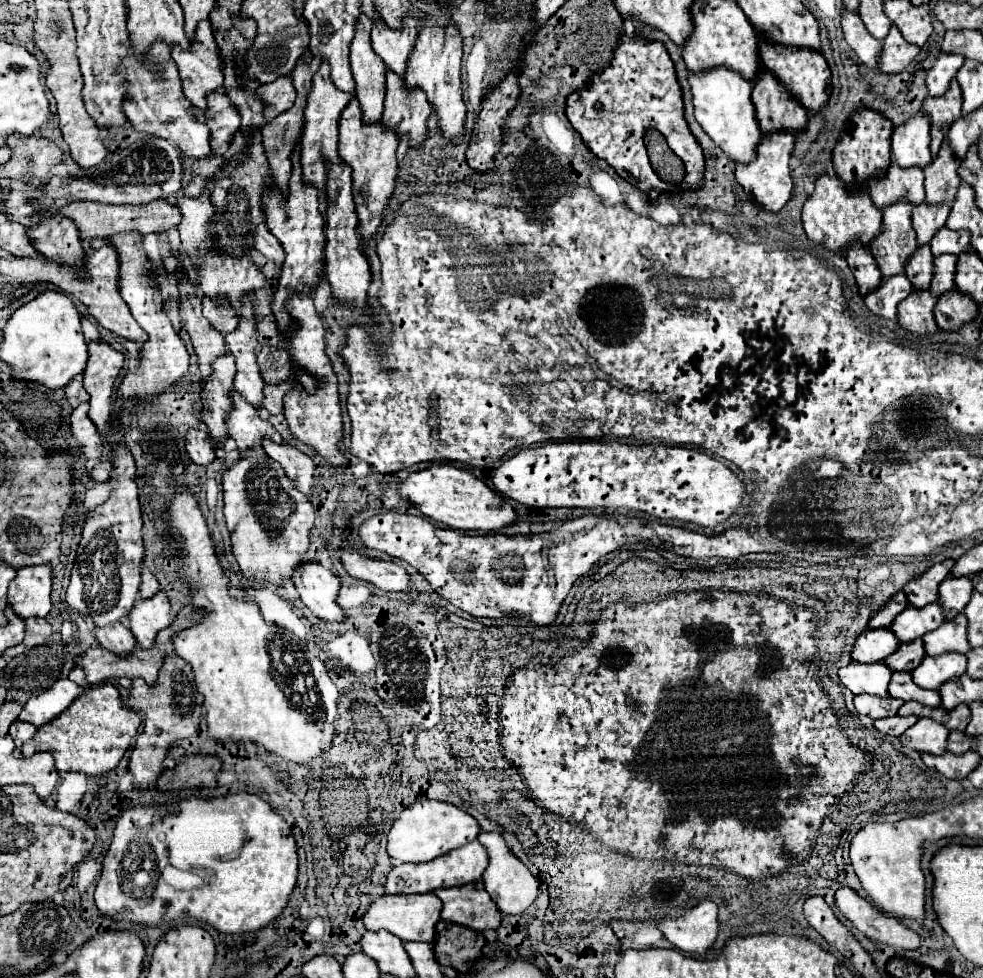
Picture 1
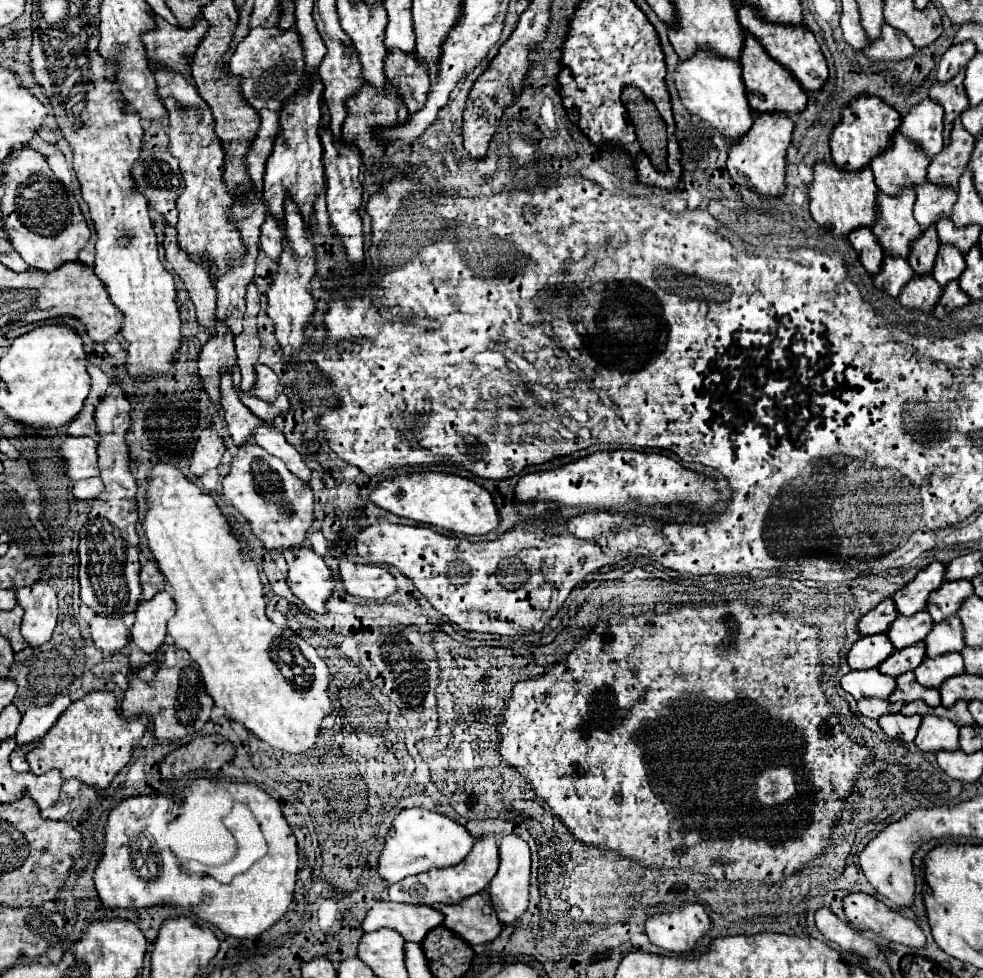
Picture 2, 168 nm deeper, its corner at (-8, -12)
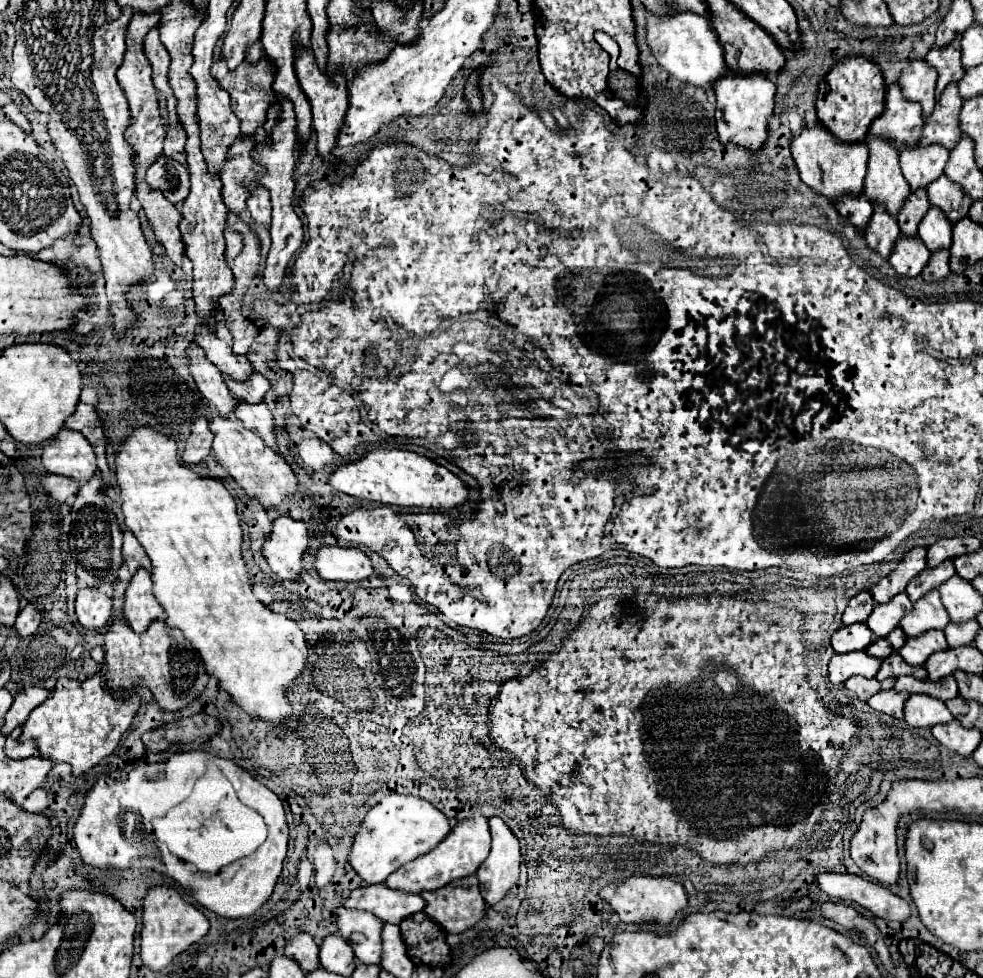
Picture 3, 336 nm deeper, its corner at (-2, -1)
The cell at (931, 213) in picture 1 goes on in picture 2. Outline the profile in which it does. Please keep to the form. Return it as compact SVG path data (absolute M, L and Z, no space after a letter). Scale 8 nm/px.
M927 181L925 185L915 187L915 193L915 219L923 231L931 225L937 225L939 219L951 217L953 203L957 203L957 193L953 189L937 187Z

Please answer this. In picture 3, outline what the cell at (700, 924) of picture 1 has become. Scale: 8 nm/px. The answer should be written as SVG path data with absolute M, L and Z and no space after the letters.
M629 876L625 882L613 882L601 888L599 896L617 912L621 922L639 924L643 920L655 920L657 924L669 924L679 910L687 906L685 888L667 876Z

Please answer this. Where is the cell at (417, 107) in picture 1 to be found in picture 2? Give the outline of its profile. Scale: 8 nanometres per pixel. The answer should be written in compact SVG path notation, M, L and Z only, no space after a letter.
M397 49L389 51L385 57L385 75L387 75L387 81L393 83L393 87L397 87L397 91L401 91L401 99L405 99L405 107L409 109L409 115L413 115L411 111L417 111L417 107L425 105L431 81L429 81L429 73L425 71L425 67L421 67L417 63L415 55L407 55Z

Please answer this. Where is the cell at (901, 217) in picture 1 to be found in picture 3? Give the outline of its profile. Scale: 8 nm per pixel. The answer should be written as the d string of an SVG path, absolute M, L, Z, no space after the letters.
M869 132L865 144L869 148L869 162L863 194L871 200L871 204L883 204L889 214L897 214L905 198L911 194L911 188L899 168L899 152L895 144L875 140Z

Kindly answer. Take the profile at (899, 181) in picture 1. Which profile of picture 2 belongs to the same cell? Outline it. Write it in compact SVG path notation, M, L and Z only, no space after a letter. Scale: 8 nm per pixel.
M897 131L893 145L871 161L871 171L879 191L897 197L903 189L919 187L927 181L929 163L925 153Z

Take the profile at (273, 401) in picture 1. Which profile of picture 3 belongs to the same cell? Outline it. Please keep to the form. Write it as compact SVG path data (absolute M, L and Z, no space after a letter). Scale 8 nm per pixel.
M253 372L253 374L247 378L247 382L235 382L233 378L225 376L225 384L229 386L229 390L231 390L233 396L243 398L243 400L247 400L249 404L259 404L259 402L263 400L265 392L269 390L267 378L259 376L257 372Z

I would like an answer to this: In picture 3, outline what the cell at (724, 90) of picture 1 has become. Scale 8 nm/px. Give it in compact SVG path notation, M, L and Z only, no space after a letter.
M647 12L647 44L657 58L657 62L675 78L689 82L689 84L703 84L703 88L711 88L711 84L723 76L725 72L725 58L723 48L717 40L717 34L713 32L709 20L705 16L695 16L695 12L673 12L671 16L655 16L653 12Z

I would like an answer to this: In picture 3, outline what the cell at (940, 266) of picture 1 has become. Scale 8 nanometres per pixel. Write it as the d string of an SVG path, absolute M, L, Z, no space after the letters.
M931 206L927 210L927 216L919 224L919 238L931 252L951 246L951 226L947 224L947 216L943 216L939 208Z

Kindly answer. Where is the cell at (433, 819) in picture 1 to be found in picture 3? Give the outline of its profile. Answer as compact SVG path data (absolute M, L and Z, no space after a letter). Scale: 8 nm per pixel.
M399 794L385 796L363 818L361 828L353 838L349 864L367 884L381 884L401 864L407 864L409 860L415 860L417 856L435 848L443 840L443 836L447 836L449 830L451 824L443 816L443 812L439 812L427 800Z

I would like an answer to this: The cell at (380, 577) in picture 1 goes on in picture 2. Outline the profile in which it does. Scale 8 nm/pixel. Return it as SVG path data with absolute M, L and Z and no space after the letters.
M343 561L339 575L347 593L361 599L387 599L397 591L397 579L383 567Z

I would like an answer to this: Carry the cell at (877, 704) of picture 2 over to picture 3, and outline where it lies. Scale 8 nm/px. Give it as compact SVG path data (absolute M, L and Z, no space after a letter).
M851 676L849 680L845 680L845 686L851 690L851 692L855 692L857 694L857 698L859 700L863 700L863 702L867 702L875 692L879 692L879 690L889 690L889 688L893 688L893 684L895 684L895 678L887 678L887 680L883 680L883 682L879 682L879 680L875 680L875 678L871 678L871 680L867 680L867 678L861 678L861 676Z

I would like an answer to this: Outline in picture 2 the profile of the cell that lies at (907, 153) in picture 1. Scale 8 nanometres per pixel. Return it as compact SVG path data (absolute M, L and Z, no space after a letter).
M925 99L903 117L899 131L933 159L943 149L943 109L935 101Z

